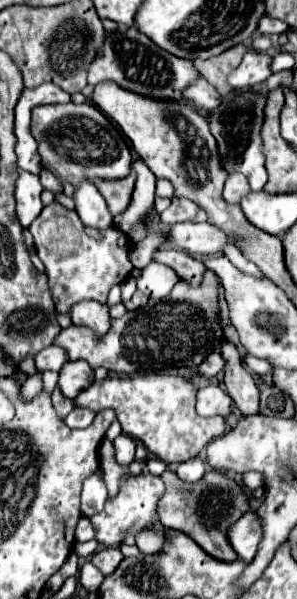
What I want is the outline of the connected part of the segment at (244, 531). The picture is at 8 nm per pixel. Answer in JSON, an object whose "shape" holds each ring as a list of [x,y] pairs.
{"shape":[[[253,511],[245,513],[241,519],[237,519],[233,525],[225,531],[229,545],[243,561],[251,561],[255,555],[255,547],[259,545],[261,529],[259,529],[259,517],[255,517]]]}

